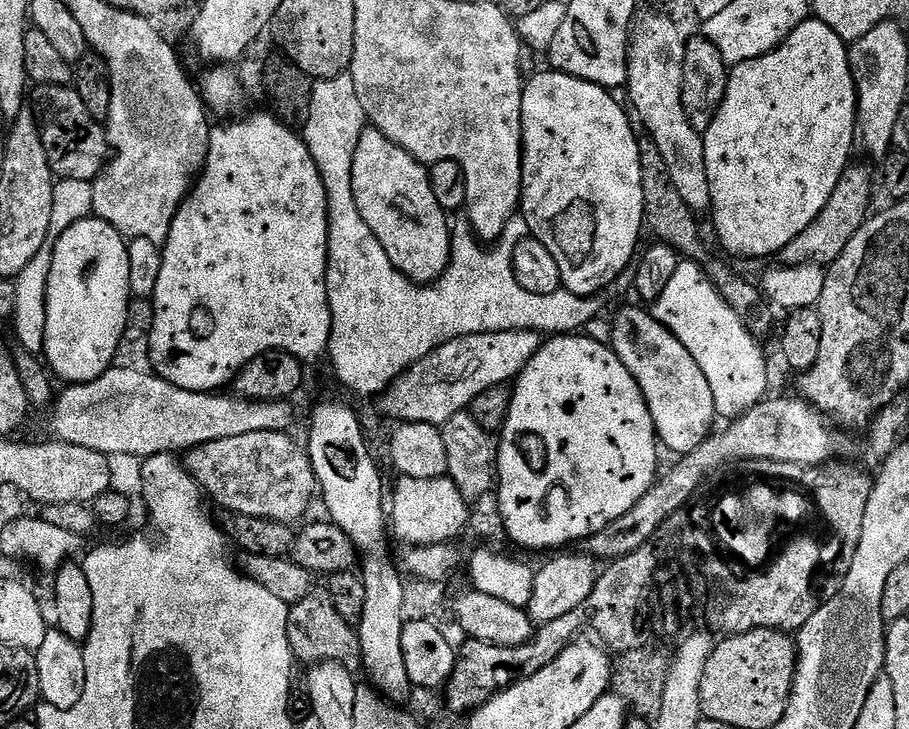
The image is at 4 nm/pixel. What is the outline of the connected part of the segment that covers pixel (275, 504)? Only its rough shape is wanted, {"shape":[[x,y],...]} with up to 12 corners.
{"shape":[[288,432],[191,449],[182,464],[225,513],[295,525],[317,491]]}

